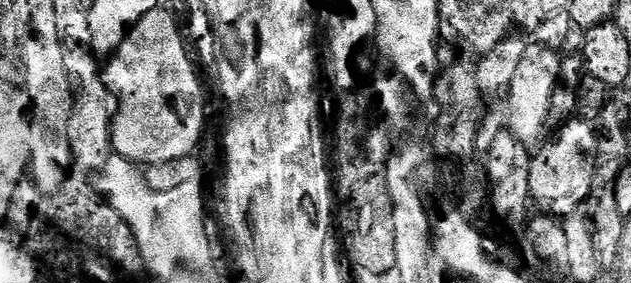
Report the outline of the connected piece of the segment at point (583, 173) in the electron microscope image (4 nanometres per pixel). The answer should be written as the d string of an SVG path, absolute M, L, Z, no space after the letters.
M574 119L558 131L558 136L546 147L542 163L530 164L530 194L533 202L543 207L543 212L554 217L570 217L578 206L589 200L596 186L594 158L598 155L599 132L586 119Z

